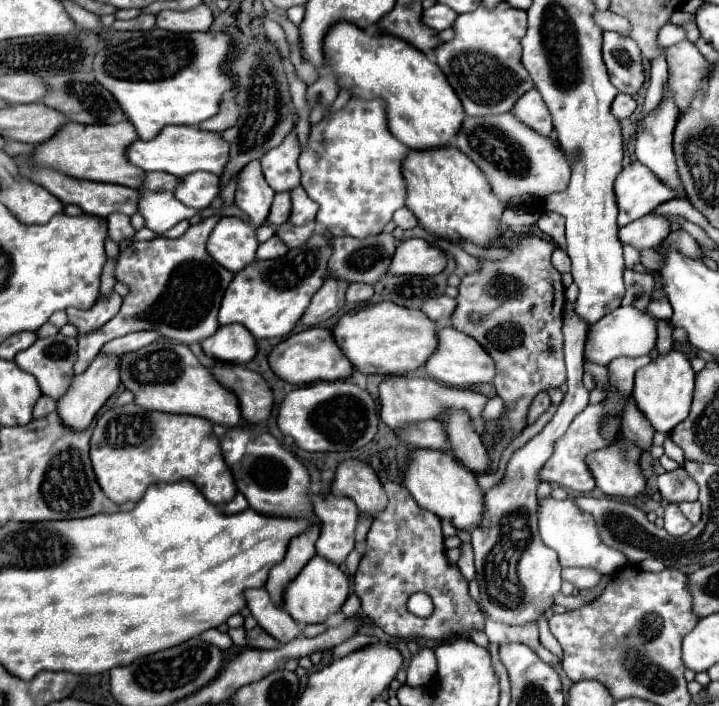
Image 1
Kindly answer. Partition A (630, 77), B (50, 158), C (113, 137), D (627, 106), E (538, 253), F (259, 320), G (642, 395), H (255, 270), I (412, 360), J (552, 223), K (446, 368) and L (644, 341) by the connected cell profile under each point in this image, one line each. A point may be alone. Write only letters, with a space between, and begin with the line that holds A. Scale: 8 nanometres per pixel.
A
B C
D
E
F H
G
I
J
K
L

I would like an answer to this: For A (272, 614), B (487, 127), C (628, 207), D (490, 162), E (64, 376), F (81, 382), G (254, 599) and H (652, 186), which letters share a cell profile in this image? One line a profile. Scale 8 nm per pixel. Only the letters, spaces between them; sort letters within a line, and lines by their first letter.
A G
B D
C H
E
F

